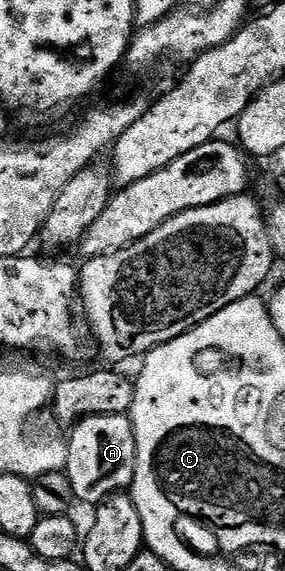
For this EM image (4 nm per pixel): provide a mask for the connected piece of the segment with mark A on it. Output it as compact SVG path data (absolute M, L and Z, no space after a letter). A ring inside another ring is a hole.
M125 414L88 416L75 422L65 439L66 465L64 473L72 484L79 503L97 504L113 494L129 491L136 472L136 436L134 426Z

